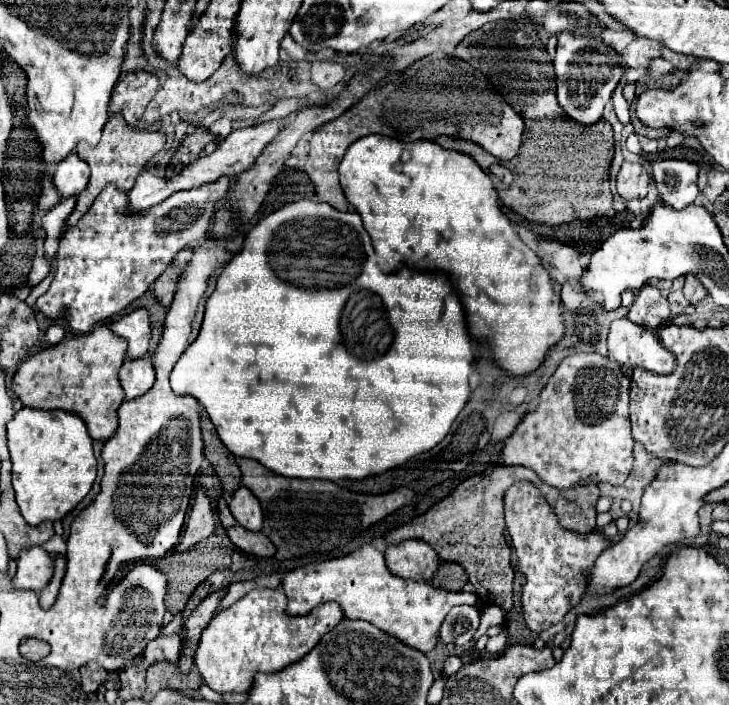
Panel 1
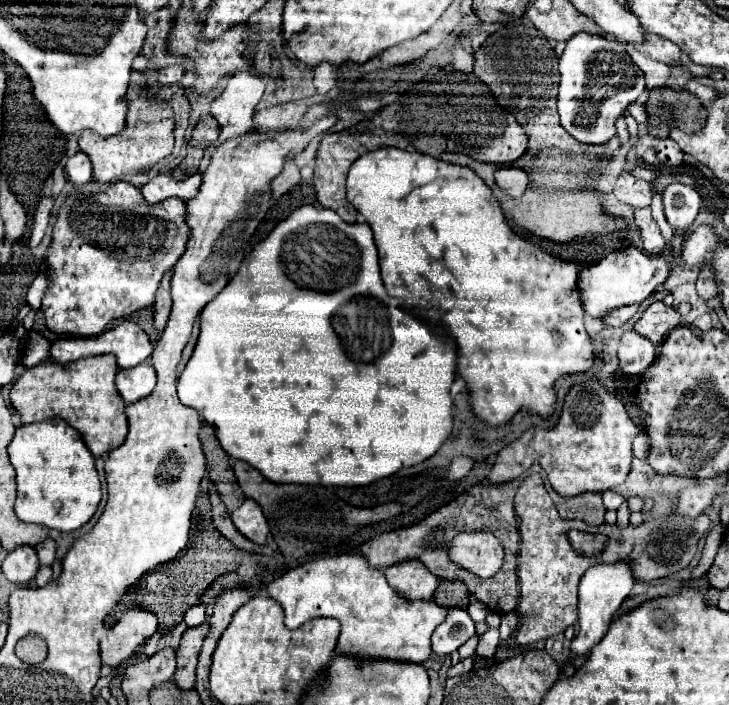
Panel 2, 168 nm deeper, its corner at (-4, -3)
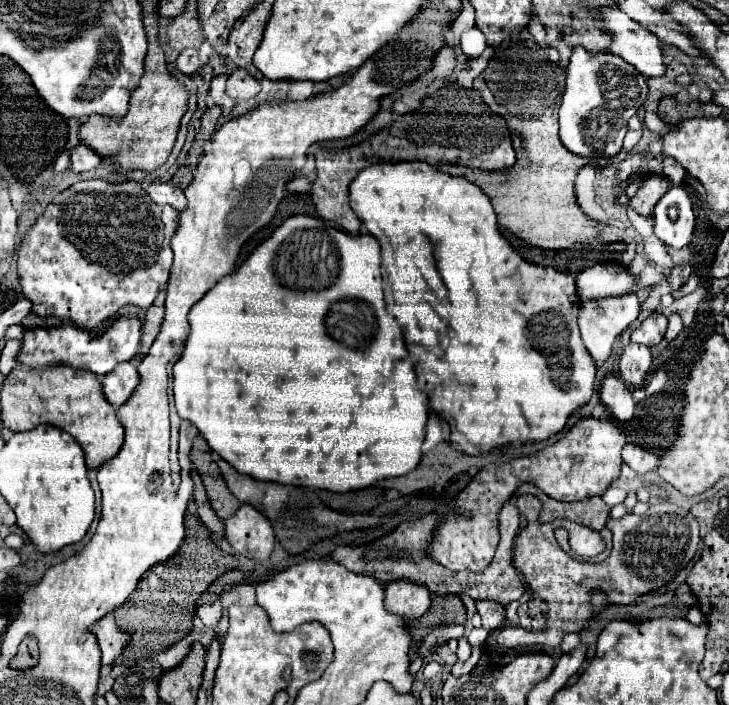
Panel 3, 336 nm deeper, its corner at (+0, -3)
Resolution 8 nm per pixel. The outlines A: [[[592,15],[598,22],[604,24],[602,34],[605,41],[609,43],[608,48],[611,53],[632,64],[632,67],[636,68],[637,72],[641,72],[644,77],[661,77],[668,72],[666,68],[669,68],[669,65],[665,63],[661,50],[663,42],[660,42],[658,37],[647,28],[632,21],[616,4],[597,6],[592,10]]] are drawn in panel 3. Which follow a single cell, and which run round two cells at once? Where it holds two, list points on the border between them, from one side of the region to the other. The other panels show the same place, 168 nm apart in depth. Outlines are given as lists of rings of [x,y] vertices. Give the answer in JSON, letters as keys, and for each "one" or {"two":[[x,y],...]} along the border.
{"A":"one"}

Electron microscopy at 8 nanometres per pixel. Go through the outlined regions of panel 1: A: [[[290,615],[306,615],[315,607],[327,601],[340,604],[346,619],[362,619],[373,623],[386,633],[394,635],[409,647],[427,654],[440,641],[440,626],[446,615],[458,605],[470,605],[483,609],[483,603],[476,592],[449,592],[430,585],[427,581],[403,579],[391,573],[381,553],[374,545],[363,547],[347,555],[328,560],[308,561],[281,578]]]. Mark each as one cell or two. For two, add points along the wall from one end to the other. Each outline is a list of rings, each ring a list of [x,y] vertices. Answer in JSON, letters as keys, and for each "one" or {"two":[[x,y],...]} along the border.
{"A":"one"}

